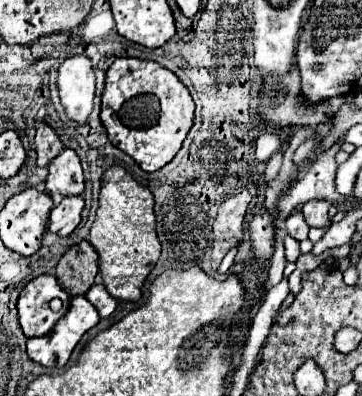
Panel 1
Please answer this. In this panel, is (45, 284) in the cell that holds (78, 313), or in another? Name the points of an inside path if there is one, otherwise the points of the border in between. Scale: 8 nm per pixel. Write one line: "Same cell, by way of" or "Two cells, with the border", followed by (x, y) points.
Two cells, with the border (28, 338), (43, 337), (50, 333), (54, 325), (68, 311), (70, 297)

